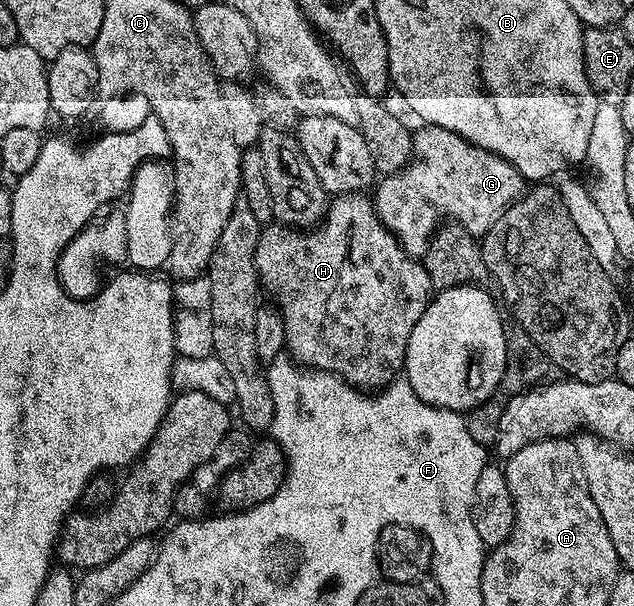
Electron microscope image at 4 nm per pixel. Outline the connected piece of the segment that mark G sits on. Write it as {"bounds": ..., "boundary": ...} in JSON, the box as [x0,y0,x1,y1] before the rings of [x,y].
{"bounds":[374,124,526,258],"boundary":[[[429,124],[420,126],[420,129],[415,129],[412,132],[412,156],[406,167],[401,172],[395,172],[383,177],[375,185],[374,193],[376,192],[376,196],[374,195],[374,203],[380,221],[399,240],[405,252],[409,256],[420,258],[428,251],[428,241],[433,233],[437,231],[437,229],[435,230],[436,219],[439,216],[444,216],[449,212],[470,235],[480,238],[490,230],[490,226],[494,221],[515,200],[524,195],[525,191],[526,181],[524,176],[518,174],[518,170],[509,160],[504,160],[498,154],[474,146],[466,138],[462,138],[450,130]]]}

